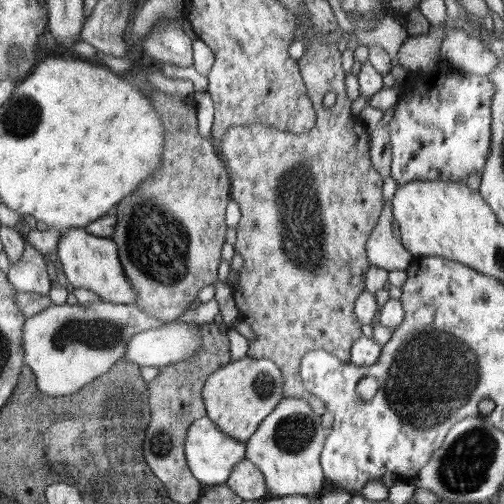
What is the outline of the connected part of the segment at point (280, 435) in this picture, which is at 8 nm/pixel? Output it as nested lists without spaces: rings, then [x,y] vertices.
[[[283,398],[271,412],[271,418],[255,430],[255,438],[249,438],[247,444],[247,460],[253,462],[265,476],[267,494],[273,498],[283,496],[323,496],[331,490],[327,476],[323,474],[323,446],[327,444],[327,436],[331,430],[327,422],[323,422],[323,414],[311,406],[307,400],[299,398]]]

